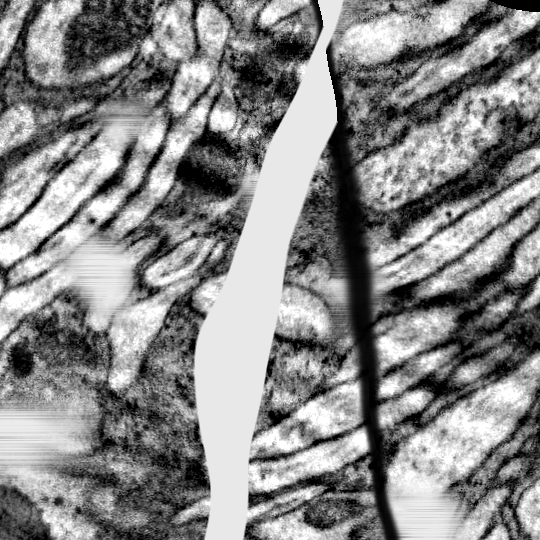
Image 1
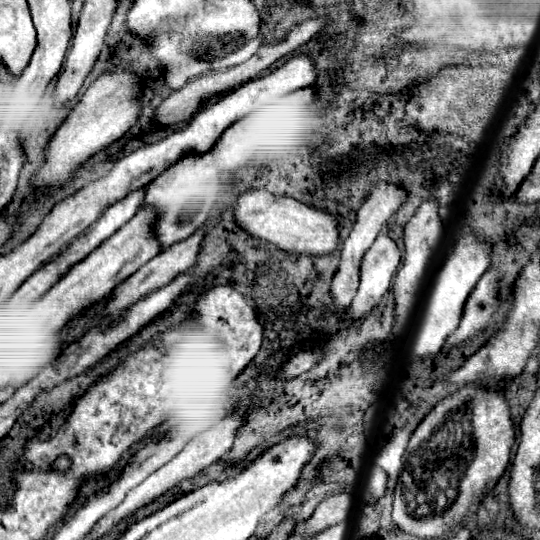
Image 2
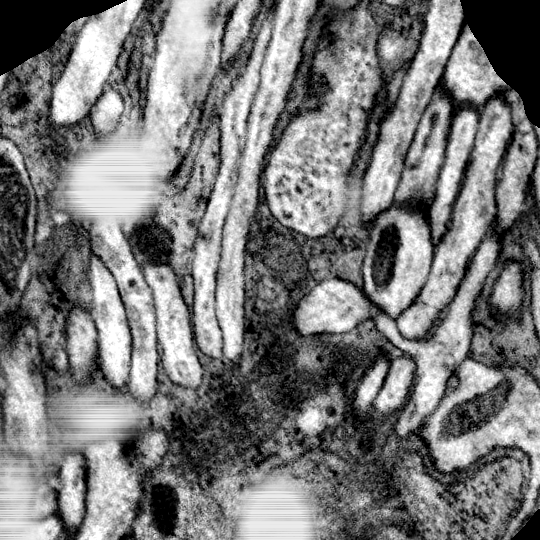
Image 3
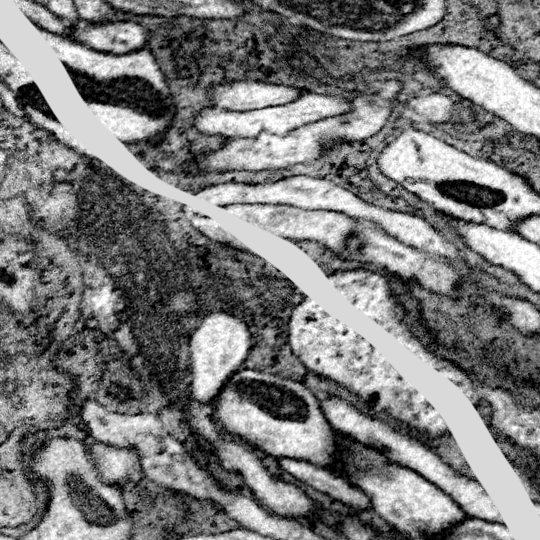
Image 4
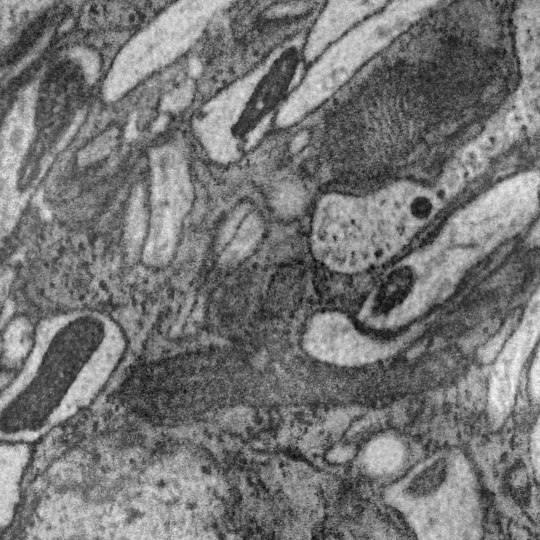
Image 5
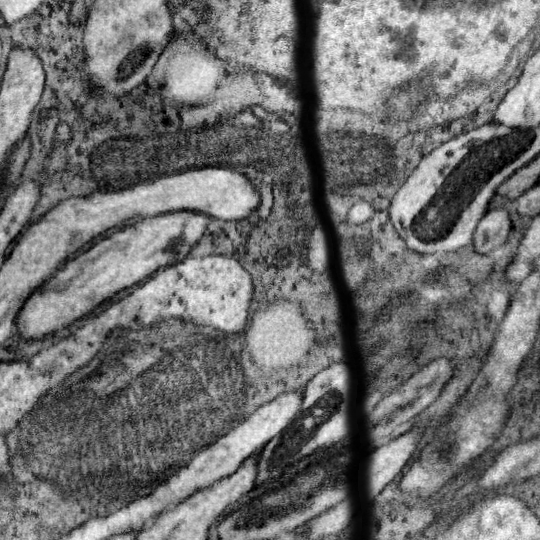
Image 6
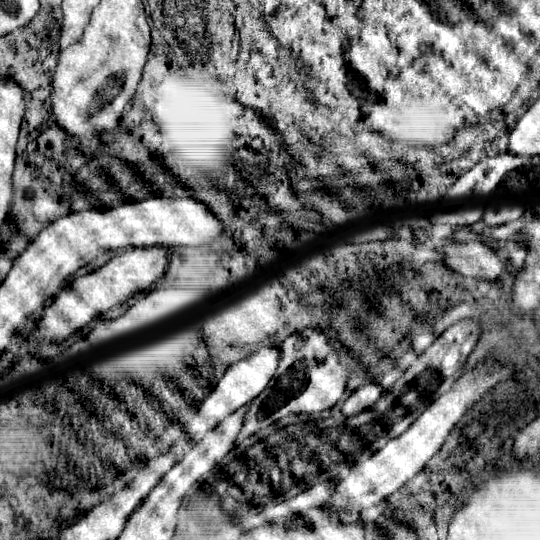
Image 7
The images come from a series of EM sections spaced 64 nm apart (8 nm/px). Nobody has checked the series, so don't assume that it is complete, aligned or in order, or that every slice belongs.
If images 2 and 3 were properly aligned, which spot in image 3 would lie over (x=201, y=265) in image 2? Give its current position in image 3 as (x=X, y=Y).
(x=347, y=232)

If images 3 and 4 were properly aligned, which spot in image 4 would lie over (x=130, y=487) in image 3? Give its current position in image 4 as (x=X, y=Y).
(x=87, y=89)

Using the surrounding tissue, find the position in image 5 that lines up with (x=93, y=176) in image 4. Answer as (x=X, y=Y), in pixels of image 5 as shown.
(x=116, y=393)

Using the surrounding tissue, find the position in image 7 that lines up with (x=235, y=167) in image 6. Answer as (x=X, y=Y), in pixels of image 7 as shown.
(x=214, y=193)

